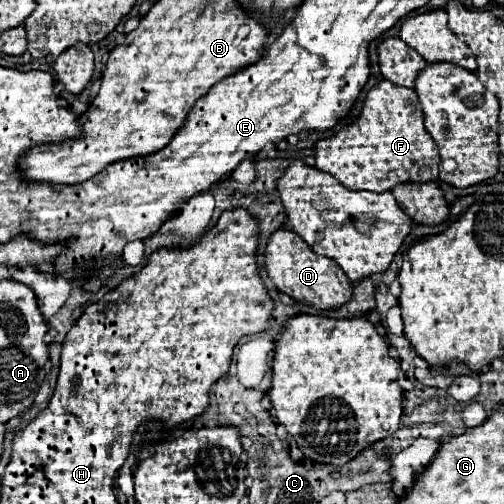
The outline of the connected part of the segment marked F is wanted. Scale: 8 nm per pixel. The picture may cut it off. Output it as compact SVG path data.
M387 79L367 91L359 117L335 135L315 143L315 167L331 173L347 189L383 193L407 181L437 181L439 149L423 127L423 111L413 89Z

